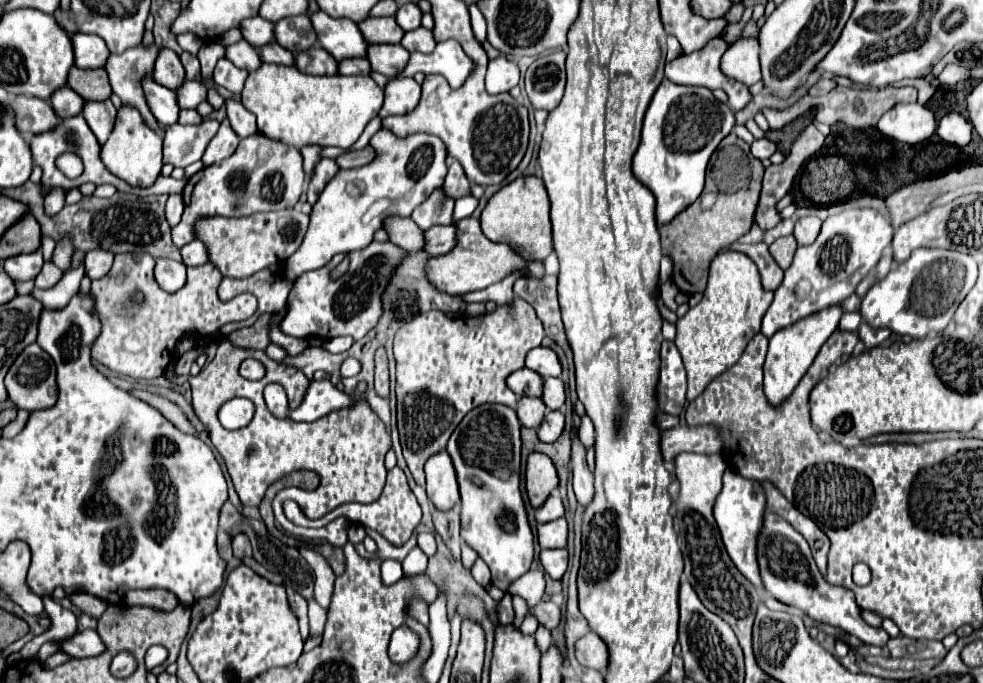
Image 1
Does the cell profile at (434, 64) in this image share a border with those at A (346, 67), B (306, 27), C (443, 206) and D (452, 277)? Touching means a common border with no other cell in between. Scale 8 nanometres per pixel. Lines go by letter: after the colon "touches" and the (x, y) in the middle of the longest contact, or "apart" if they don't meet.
A: apart
B: apart
C: apart
D: apart

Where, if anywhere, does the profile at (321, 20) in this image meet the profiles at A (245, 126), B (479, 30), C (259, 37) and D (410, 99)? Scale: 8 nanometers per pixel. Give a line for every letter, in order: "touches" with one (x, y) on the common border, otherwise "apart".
A: apart
B: apart
C: apart
D: apart

